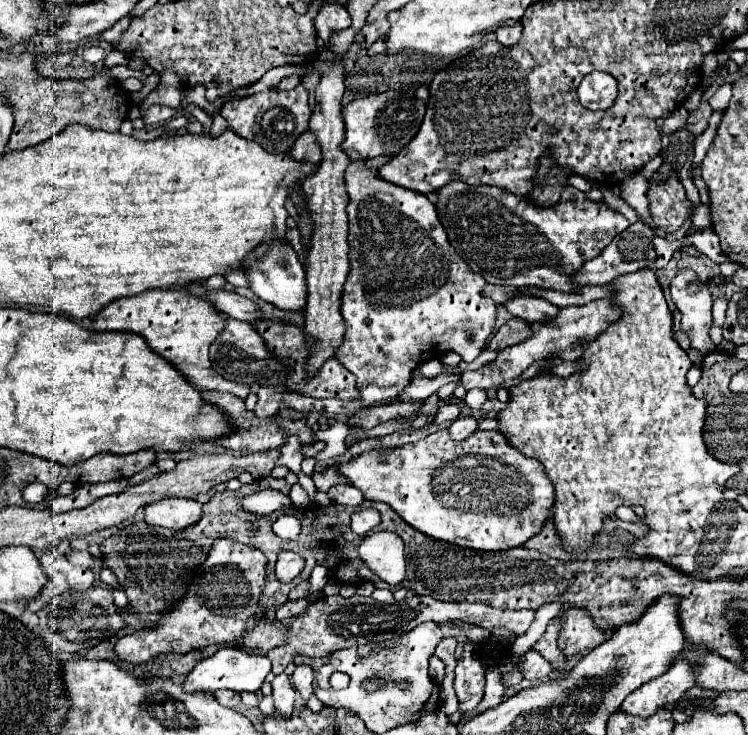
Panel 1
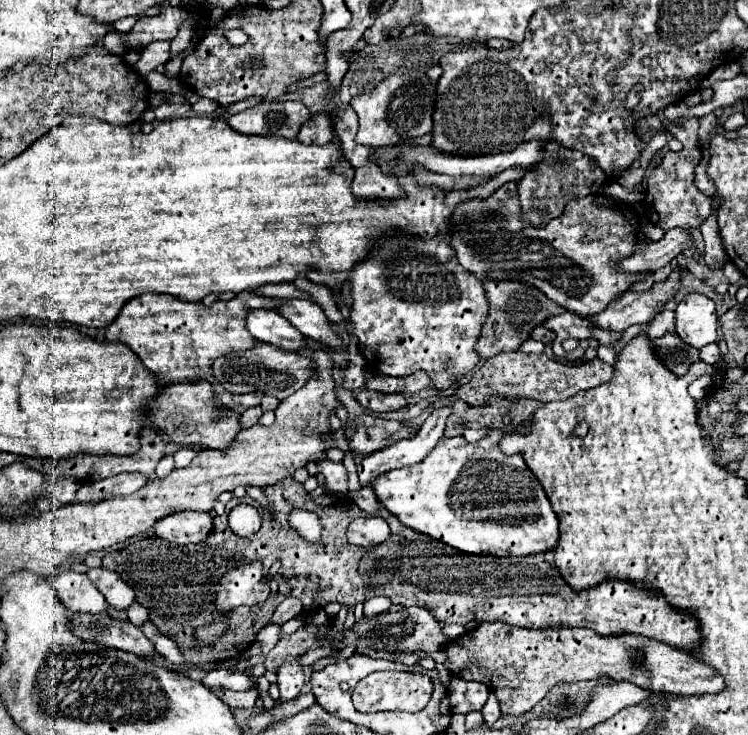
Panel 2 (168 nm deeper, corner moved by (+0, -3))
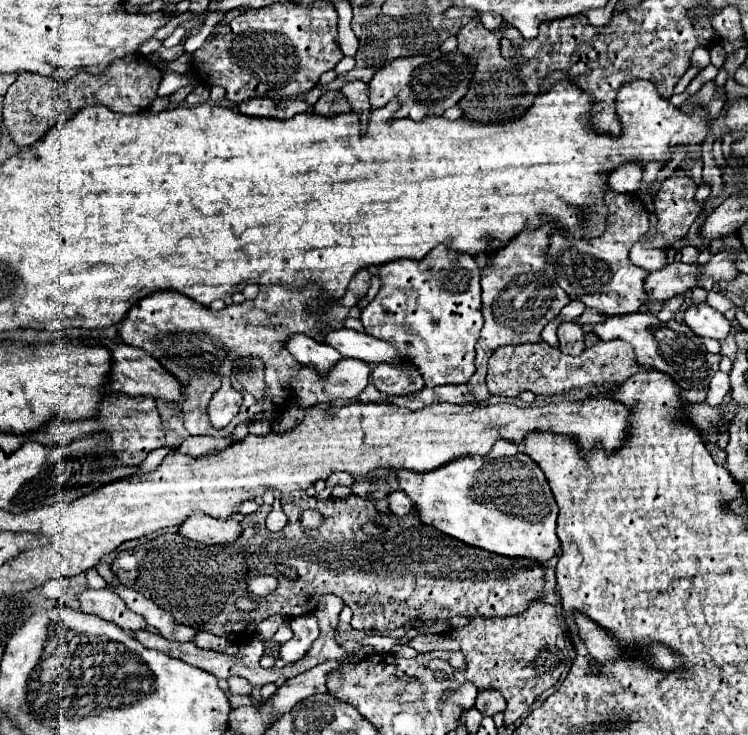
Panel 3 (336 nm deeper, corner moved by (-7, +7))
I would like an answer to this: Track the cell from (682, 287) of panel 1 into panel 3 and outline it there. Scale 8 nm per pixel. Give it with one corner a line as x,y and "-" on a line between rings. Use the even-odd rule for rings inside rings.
692,303
684,311
684,323
700,337
712,337
718,341
724,341
724,337
730,333
732,325
730,321
716,309
712,309
708,303

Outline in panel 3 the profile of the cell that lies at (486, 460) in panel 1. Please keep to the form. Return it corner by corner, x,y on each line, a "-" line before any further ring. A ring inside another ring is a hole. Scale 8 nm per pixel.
496,441
488,457
460,457
460,461
448,461
448,465
432,469
432,473
412,473
410,469
400,469
396,479
400,489
414,501
420,521
460,539
466,545
506,557
528,557
540,563
560,553
560,539
556,537
558,507
554,495
536,461
532,461
512,441

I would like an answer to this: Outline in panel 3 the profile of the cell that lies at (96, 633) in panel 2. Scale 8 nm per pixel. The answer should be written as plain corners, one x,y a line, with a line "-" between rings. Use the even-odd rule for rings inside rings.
140,629
140,631
134,631
132,635
134,635
144,647
158,649
158,651
170,655
170,657
176,657
176,659
180,659
180,661
184,661
184,663
190,663
190,665
194,665
194,667
200,667
200,669
216,675
218,679
220,679
220,677
222,677
222,679
228,679
230,675
240,675
240,677
246,677
254,687
262,687
262,685
266,685
266,683
274,683
276,679
280,679
280,669
276,669
276,667
274,667
274,669
262,669
262,667
258,665
262,653
264,653
264,649
266,649
266,647
264,647
264,641
260,641
260,639
254,639
254,645
250,645
250,643
240,645
238,655
226,655
226,653
216,653
216,651
198,649
194,643
168,641
166,637
160,637
160,633
154,633
154,631
150,631
150,629

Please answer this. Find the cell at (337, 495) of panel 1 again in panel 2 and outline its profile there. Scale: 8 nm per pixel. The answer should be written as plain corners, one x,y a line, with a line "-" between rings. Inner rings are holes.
363,487
359,491
359,495
351,495
351,497
369,515
375,515
381,509
381,503
379,503
379,499
377,499
377,495
375,495
375,491
371,487

